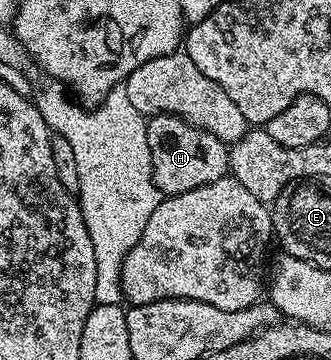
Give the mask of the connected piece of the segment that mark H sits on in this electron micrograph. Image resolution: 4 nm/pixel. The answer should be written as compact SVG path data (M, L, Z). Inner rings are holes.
M151 116L146 129L148 154L152 154L152 178L163 197L208 186L208 182L216 182L229 173L229 147L216 134L208 134L208 130L200 130L178 116Z

